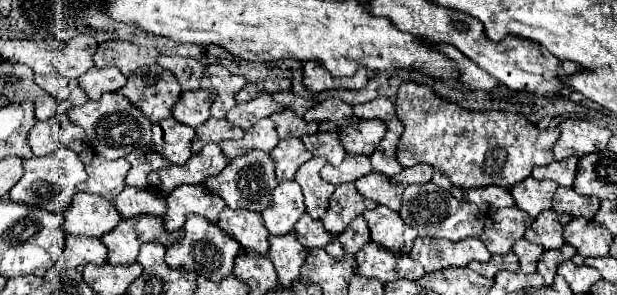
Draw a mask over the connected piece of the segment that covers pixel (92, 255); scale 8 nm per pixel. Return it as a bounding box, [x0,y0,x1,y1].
[45,236,107,278]

